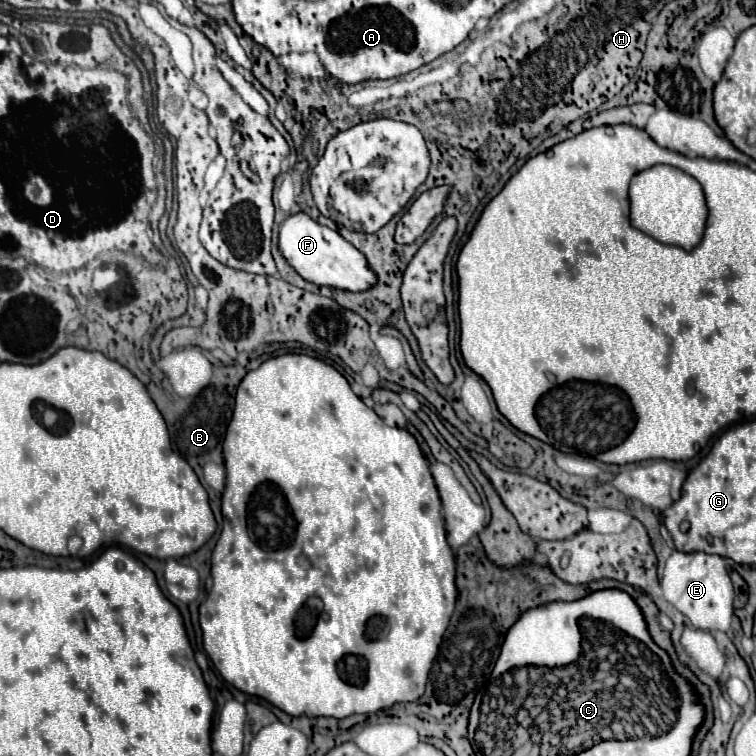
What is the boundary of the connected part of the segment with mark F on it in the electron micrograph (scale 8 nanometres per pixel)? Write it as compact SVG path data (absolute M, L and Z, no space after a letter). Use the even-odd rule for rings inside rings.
M304 211L288 215L282 221L278 233L278 249L282 257L288 261L288 265L294 267L296 273L310 283L336 287L344 291L366 291L376 283L376 275L370 271L366 257L354 245L342 239L334 229L316 223Z

